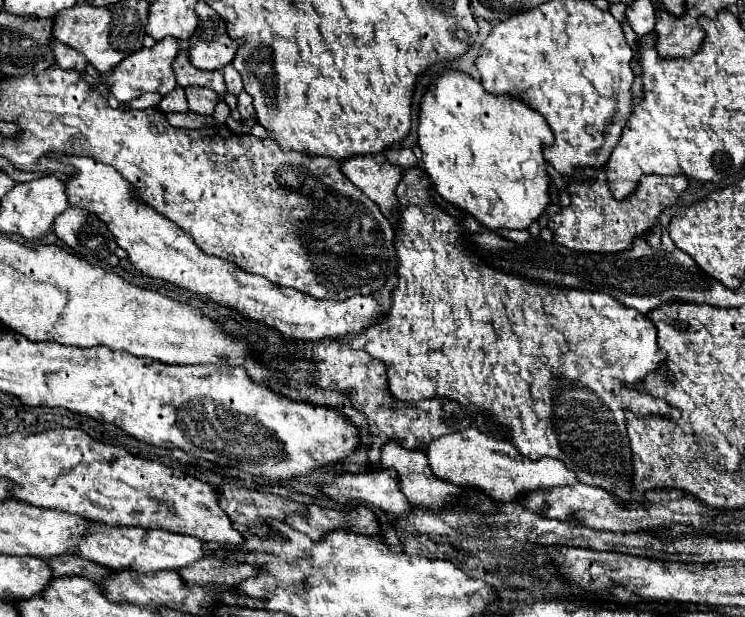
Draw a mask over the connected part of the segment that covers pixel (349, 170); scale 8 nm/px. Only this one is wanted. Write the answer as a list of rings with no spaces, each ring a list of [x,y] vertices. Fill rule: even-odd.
[[[358,155],[340,163],[342,173],[366,195],[370,197],[386,217],[392,217],[396,201],[396,185],[402,179],[402,169],[390,165],[388,159],[378,155]]]

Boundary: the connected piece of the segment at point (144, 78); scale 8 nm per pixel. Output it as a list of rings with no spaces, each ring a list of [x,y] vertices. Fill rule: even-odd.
[[[166,37],[162,41],[158,41],[152,49],[140,49],[138,53],[132,53],[130,57],[126,57],[126,61],[122,61],[122,65],[114,67],[114,71],[110,73],[108,77],[108,85],[110,85],[110,91],[112,95],[126,103],[134,97],[140,97],[142,93],[160,93],[160,95],[166,95],[170,93],[174,87],[176,87],[176,81],[174,81],[174,71],[172,71],[172,63],[174,63],[174,57],[178,55],[178,49],[180,47],[180,41],[176,37]]]

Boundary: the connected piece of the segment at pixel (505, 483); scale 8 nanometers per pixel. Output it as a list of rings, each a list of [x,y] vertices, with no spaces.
[[[474,425],[464,431],[438,437],[424,451],[436,477],[442,477],[456,485],[478,487],[484,493],[490,493],[490,497],[494,497],[496,501],[514,501],[520,493],[578,483],[576,473],[572,469],[566,469],[562,461],[556,461],[552,457],[542,457],[538,461],[522,457],[522,453],[518,453],[518,449],[514,449],[510,441],[482,433]]]

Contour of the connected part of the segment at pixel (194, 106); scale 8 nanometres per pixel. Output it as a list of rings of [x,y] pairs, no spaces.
[[[190,87],[184,91],[186,91],[190,111],[198,115],[212,115],[214,105],[220,101],[220,95],[216,95],[212,89],[206,89],[206,87]]]

